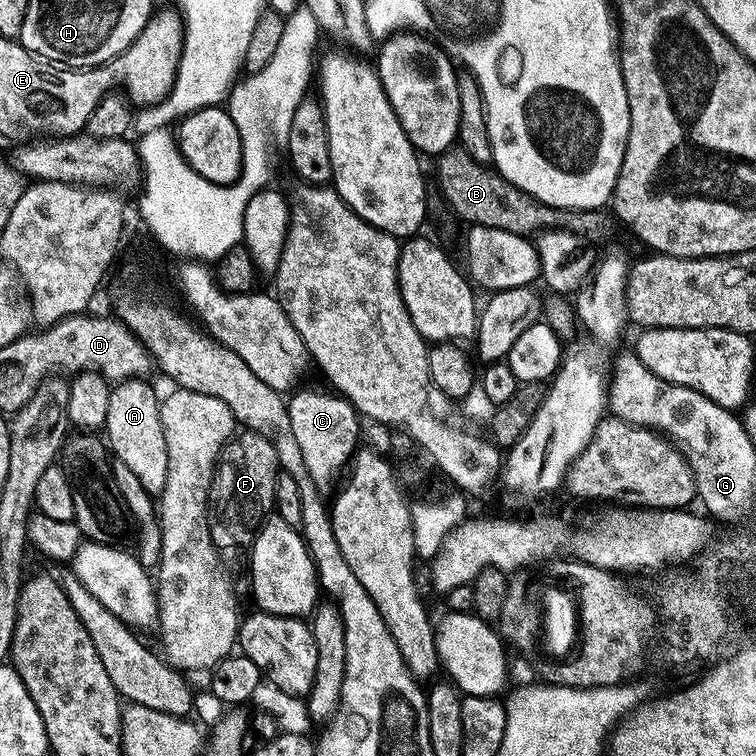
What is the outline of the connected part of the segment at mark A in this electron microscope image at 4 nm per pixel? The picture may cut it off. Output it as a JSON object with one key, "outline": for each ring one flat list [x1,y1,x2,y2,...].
{"outline":[[137,378,117,383,112,388,106,433,115,459,138,476,142,486,153,498,160,498,170,478,170,454,160,413,162,400,159,395,156,397,155,390,148,383,147,379]]}

